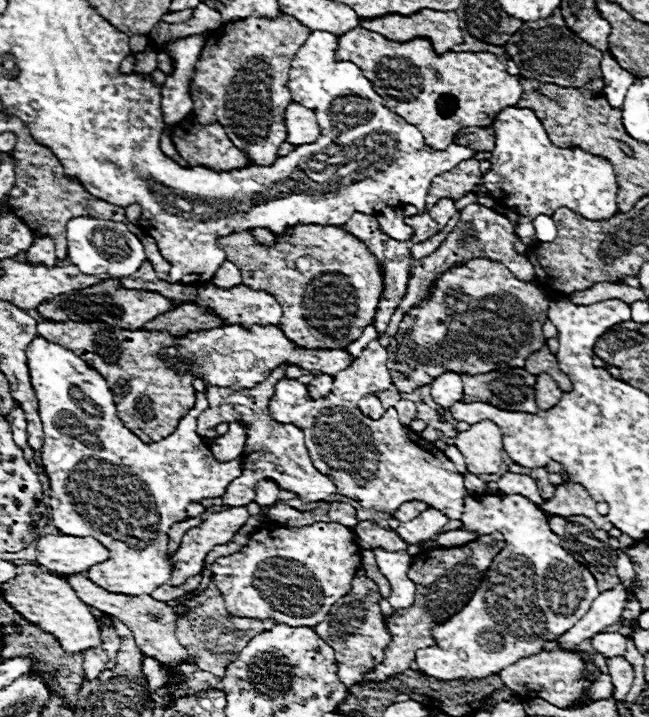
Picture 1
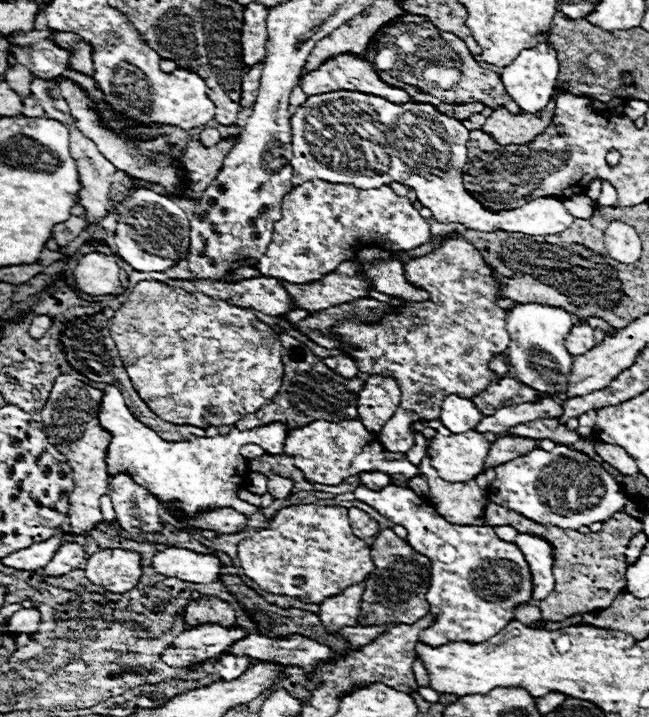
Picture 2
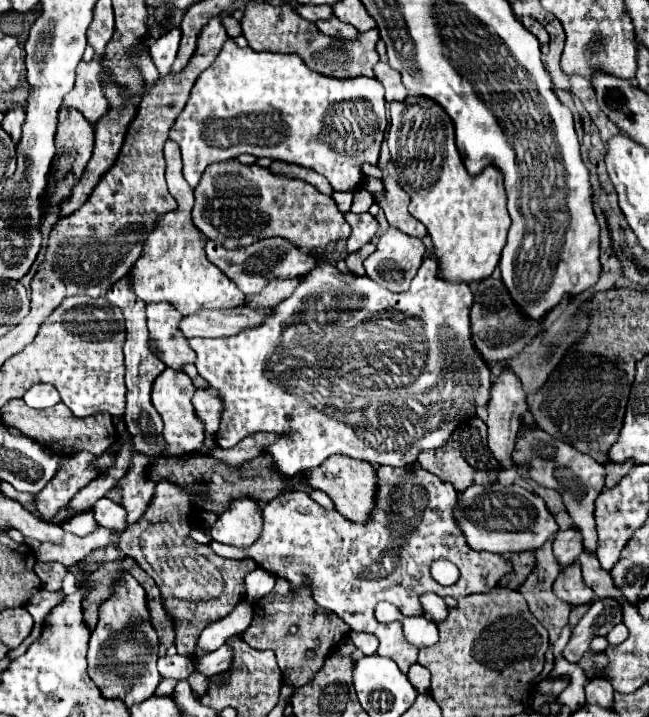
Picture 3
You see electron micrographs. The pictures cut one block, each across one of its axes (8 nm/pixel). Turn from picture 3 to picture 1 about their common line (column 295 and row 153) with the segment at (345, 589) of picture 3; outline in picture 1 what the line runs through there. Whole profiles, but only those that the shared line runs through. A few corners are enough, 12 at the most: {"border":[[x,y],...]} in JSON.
{"border":[[536,114],[492,124],[496,200],[530,220],[618,212],[606,158],[554,146]]}

